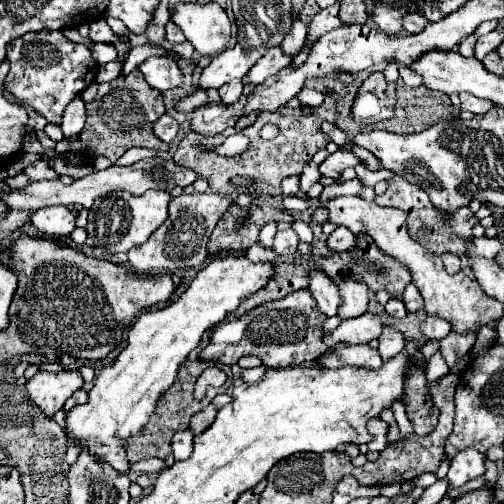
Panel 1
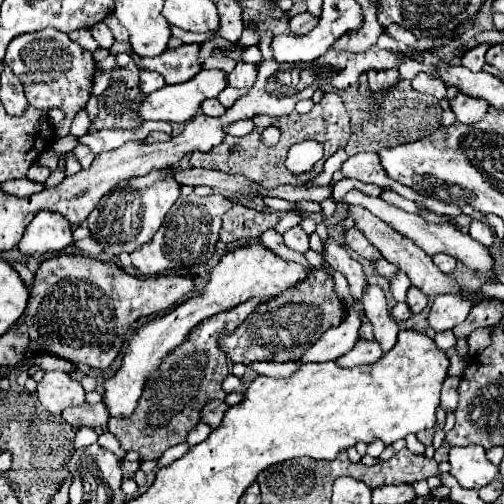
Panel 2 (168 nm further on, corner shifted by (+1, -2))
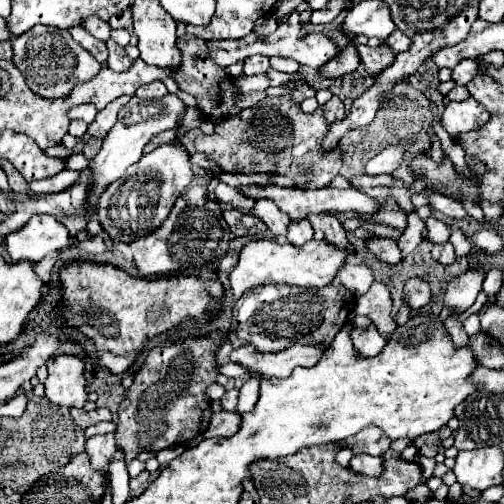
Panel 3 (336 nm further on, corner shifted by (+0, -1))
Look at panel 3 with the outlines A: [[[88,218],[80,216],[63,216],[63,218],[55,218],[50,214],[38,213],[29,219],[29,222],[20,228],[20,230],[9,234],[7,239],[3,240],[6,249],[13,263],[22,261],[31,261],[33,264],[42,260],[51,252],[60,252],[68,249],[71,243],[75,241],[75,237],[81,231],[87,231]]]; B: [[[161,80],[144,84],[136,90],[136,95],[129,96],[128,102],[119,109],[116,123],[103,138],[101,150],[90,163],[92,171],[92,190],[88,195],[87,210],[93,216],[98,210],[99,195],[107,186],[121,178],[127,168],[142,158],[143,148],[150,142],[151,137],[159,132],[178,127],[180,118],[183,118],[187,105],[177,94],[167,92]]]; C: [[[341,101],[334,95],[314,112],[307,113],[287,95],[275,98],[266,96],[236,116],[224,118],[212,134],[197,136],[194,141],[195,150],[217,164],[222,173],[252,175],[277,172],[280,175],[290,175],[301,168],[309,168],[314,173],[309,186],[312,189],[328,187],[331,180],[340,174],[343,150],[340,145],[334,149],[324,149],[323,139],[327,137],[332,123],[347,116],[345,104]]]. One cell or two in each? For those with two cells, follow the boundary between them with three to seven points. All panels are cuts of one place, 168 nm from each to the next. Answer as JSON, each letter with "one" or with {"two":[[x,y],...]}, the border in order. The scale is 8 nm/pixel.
{"A":{"two":[[56,219],[68,231],[73,241]]},"B":{"two":[[168,92],[153,98],[143,98],[136,95]]},"C":"one"}

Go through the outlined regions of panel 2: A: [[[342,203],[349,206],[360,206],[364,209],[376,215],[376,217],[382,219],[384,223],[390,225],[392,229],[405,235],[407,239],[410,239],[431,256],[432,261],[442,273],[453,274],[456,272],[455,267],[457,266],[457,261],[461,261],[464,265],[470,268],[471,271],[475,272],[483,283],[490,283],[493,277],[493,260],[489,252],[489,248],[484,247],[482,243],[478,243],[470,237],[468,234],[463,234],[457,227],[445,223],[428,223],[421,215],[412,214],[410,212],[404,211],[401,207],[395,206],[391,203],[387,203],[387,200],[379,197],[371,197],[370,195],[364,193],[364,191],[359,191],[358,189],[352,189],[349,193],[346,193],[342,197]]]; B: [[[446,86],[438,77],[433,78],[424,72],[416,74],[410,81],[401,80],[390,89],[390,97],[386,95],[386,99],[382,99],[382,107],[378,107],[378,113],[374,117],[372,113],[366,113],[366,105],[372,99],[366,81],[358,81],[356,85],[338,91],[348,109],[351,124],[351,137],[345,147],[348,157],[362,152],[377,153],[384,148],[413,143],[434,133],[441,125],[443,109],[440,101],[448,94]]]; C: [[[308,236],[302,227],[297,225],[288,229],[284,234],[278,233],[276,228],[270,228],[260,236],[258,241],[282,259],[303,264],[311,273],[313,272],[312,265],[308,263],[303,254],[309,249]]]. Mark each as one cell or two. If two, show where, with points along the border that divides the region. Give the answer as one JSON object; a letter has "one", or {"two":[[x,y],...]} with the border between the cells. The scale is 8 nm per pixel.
{"A":{"two":[[430,255],[436,252],[445,252],[457,260]]},"B":{"two":[[410,80],[409,84],[415,90],[431,94],[439,101]]},"C":{"two":[[283,234],[283,242],[291,249],[302,254]]}}

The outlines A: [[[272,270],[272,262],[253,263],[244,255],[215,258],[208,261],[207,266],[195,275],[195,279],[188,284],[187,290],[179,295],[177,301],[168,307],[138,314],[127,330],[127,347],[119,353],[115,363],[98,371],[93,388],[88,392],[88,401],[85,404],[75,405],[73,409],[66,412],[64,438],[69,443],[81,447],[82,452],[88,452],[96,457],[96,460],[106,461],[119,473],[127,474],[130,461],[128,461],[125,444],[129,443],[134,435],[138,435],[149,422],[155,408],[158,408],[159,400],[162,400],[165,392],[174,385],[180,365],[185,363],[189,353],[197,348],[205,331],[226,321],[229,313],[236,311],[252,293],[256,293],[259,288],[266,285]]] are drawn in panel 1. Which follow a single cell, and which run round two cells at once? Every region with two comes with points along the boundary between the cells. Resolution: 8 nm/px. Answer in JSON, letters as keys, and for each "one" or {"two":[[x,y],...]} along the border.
{"A":"one"}

